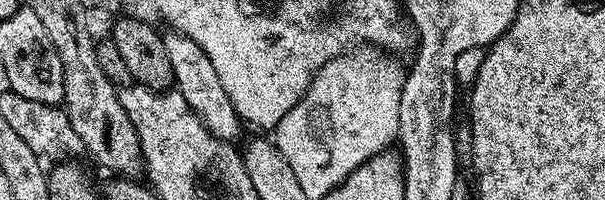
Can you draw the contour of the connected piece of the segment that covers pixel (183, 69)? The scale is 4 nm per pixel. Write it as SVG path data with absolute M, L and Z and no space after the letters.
M168 32L163 35L163 40L166 56L170 56L170 68L174 68L175 89L179 90L186 104L194 108L196 115L203 120L204 126L215 138L221 138L224 142L236 140L242 123L236 115L234 104L230 104L230 96L226 96L226 88L222 88L214 72L214 64L210 64L210 56L206 56L206 52L202 52L202 48L198 48L198 44L194 44L194 40L190 40L187 34Z

